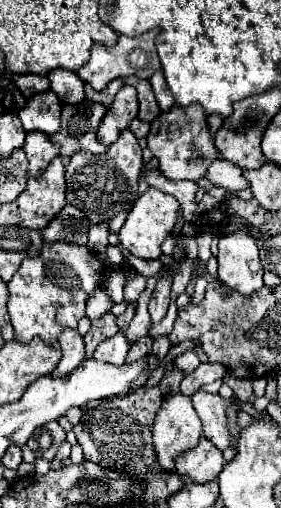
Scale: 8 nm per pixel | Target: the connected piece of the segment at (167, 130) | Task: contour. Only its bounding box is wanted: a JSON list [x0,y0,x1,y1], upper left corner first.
[148,104,218,180]

